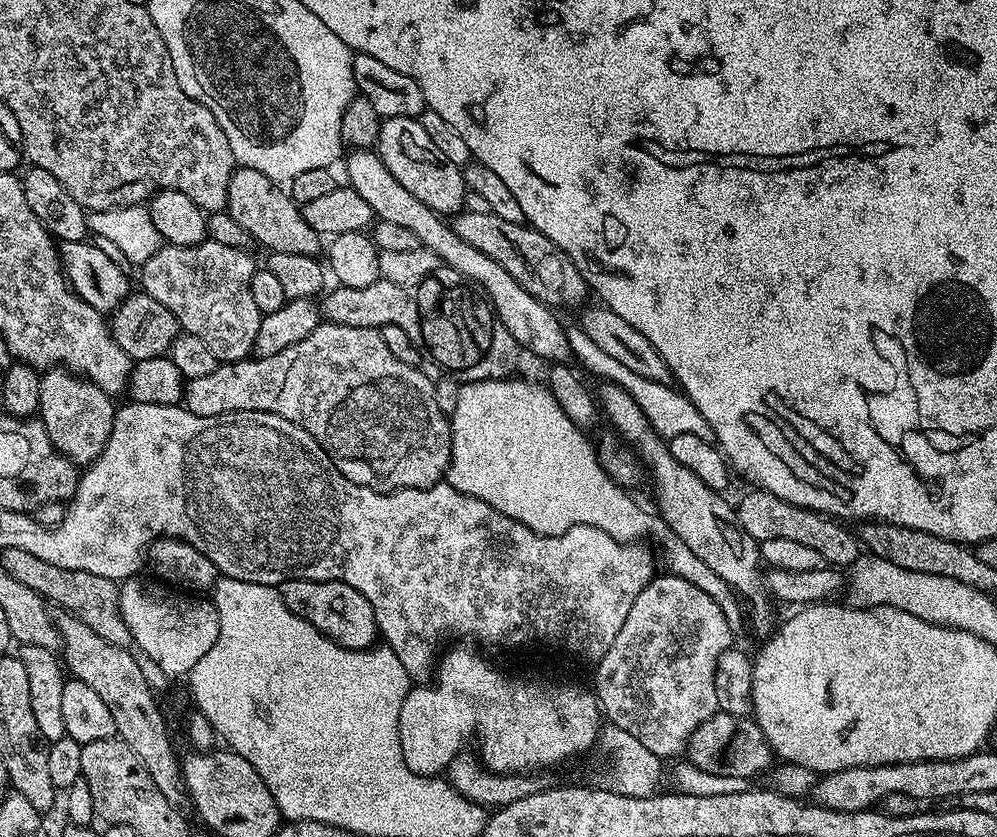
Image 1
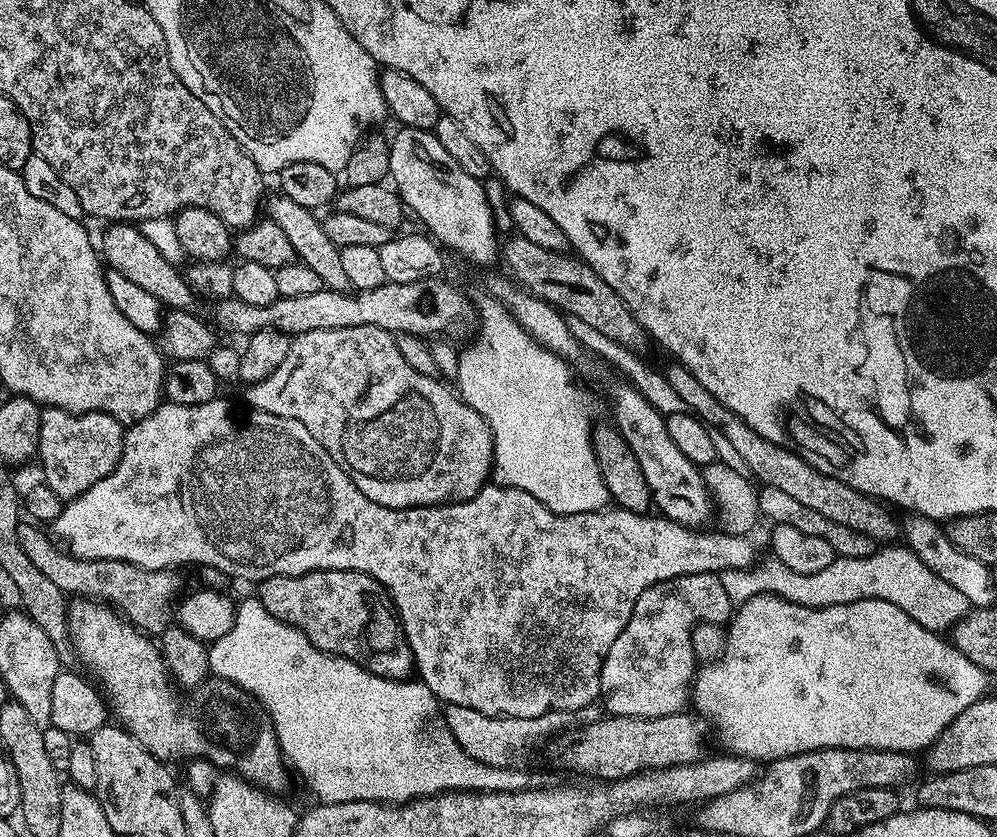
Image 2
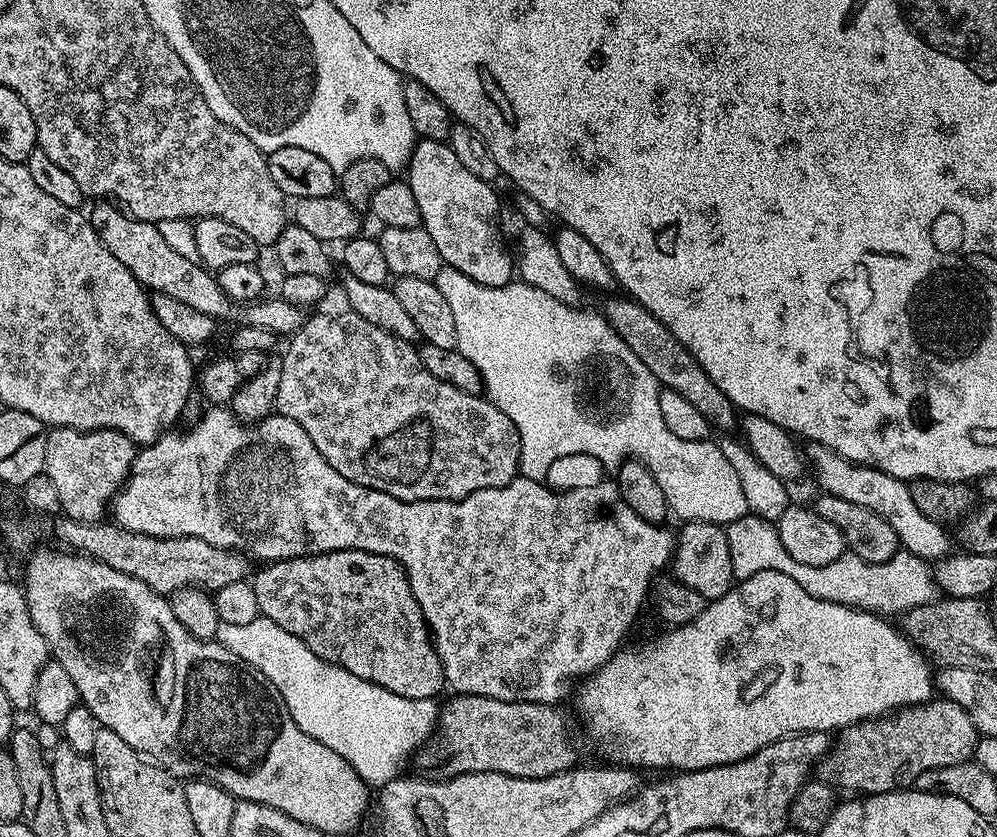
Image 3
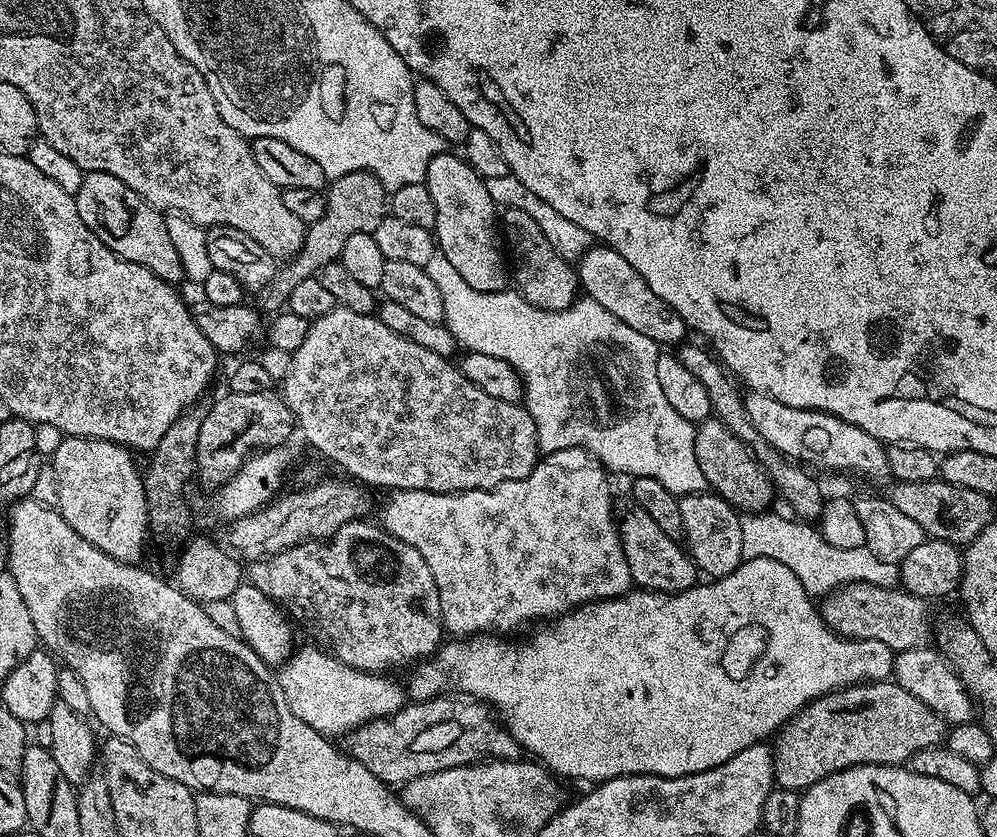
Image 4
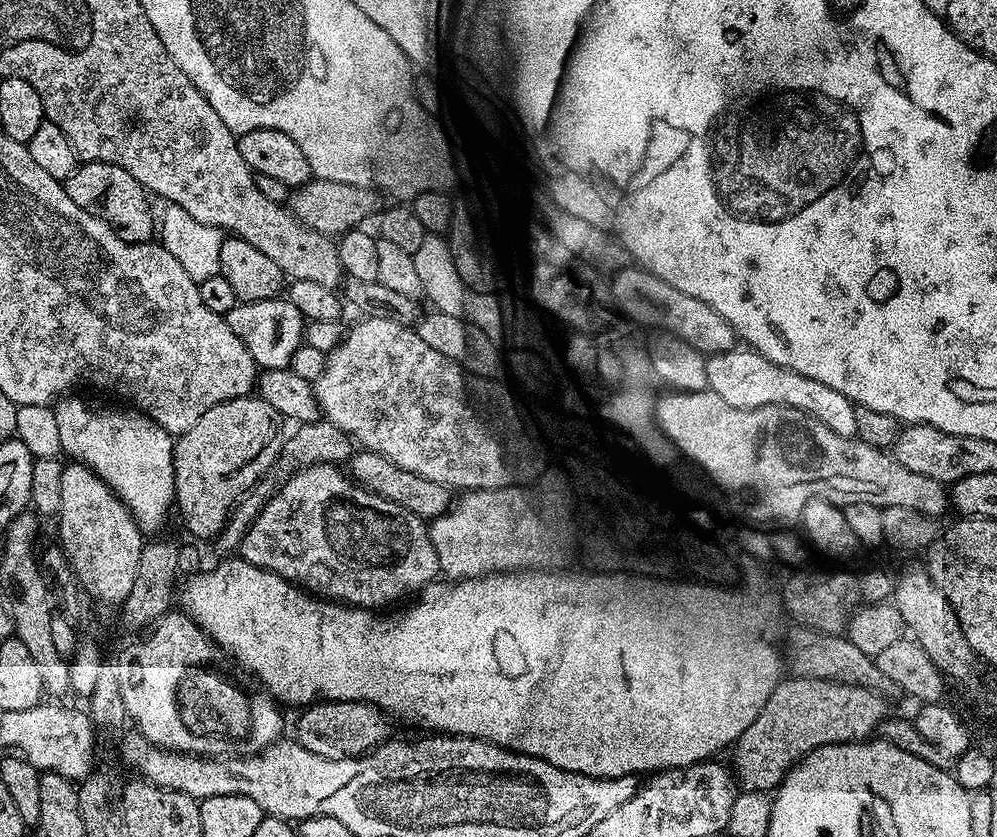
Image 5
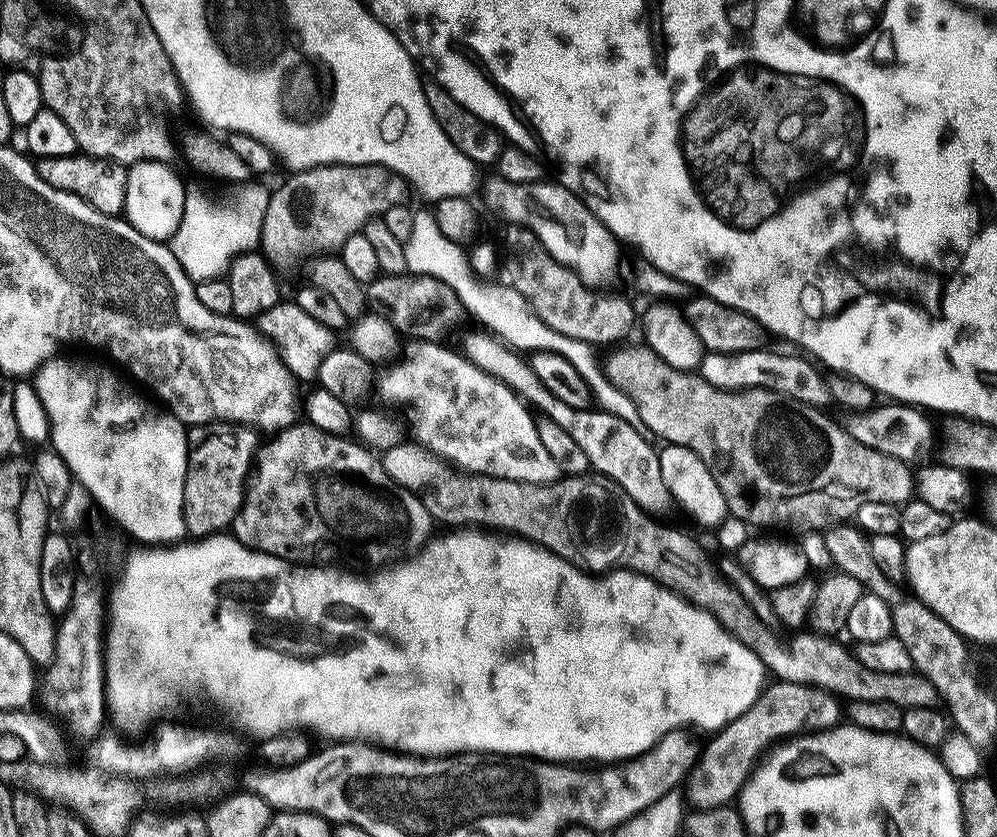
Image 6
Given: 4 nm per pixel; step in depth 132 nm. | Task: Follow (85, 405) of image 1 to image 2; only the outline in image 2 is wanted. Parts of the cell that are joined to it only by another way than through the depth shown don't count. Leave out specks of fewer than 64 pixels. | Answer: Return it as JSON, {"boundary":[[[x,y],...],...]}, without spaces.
{"boundary":[[[44,408],[40,413],[38,461],[44,471],[43,483],[70,501],[86,494],[94,482],[102,482],[118,466],[122,458],[125,425],[105,412],[67,412],[61,408]]]}

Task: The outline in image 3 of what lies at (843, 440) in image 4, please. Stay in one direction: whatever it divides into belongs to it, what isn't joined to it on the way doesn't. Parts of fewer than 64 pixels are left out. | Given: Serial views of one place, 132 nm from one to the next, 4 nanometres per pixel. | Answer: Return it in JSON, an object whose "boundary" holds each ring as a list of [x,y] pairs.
{"boundary":[[[809,443],[807,447],[806,456],[810,461],[811,471],[812,468],[816,471],[821,493],[846,498],[846,502],[854,502],[854,506],[862,506],[862,510],[870,510],[878,514],[878,518],[886,518],[886,522],[890,522],[894,529],[894,534],[898,534],[903,551],[929,562],[943,560],[949,555],[948,536],[943,532],[945,529],[918,510],[905,481],[895,480],[893,476],[877,468],[867,468],[865,464],[850,462],[837,452],[823,448],[821,444]]]}

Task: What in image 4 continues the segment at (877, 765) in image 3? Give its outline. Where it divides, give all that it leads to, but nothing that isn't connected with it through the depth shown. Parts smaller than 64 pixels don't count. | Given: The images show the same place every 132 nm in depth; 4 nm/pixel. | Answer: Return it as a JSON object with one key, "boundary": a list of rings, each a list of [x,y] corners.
{"boundary":[[[891,679],[849,684],[846,688],[837,688],[817,700],[811,700],[775,733],[776,744],[773,743],[771,749],[776,784],[789,788],[792,792],[800,792],[830,774],[859,764],[904,766],[911,761],[914,754],[918,754],[918,750],[937,747],[945,736],[945,721],[938,714],[934,714],[934,710],[930,710],[926,702],[918,702],[914,694],[902,690],[902,686],[898,686]]]}

